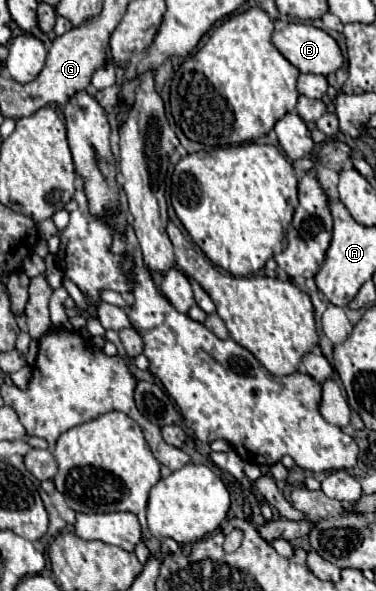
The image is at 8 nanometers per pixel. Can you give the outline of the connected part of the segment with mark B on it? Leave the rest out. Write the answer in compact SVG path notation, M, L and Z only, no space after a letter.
M299 22L287 24L283 30L273 32L273 44L299 72L313 72L327 76L343 66L343 52L339 44L325 30L315 28L311 24L299 24Z

